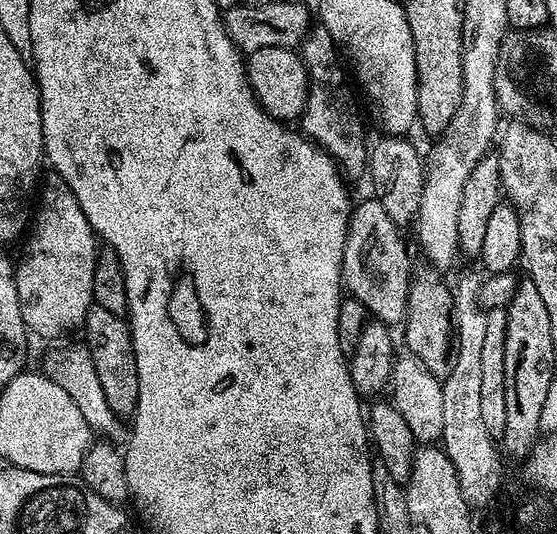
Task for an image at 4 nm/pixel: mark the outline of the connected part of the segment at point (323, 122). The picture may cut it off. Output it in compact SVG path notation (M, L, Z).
M315 25L308 30L307 37L301 44L301 54L309 80L307 107L301 116L303 134L315 140L348 176L359 175L362 171L364 174L369 167L369 143L363 140L363 123L359 120L355 95L347 84L348 72L345 67L343 72L343 67L339 64L340 48L336 47L333 37L325 28Z

